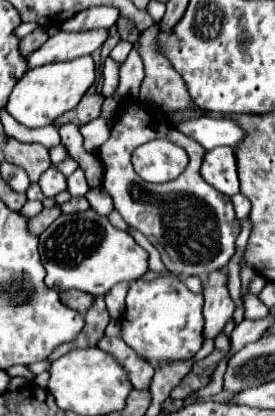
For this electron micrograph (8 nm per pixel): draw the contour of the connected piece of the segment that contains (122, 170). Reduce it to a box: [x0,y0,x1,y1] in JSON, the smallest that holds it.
[97,103,239,277]

